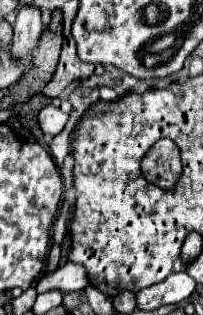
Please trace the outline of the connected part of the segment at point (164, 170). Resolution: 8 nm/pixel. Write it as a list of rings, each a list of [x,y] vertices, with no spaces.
[[[160,139],[142,159],[142,173],[144,177],[162,187],[172,189],[182,175],[180,151],[170,139]]]

